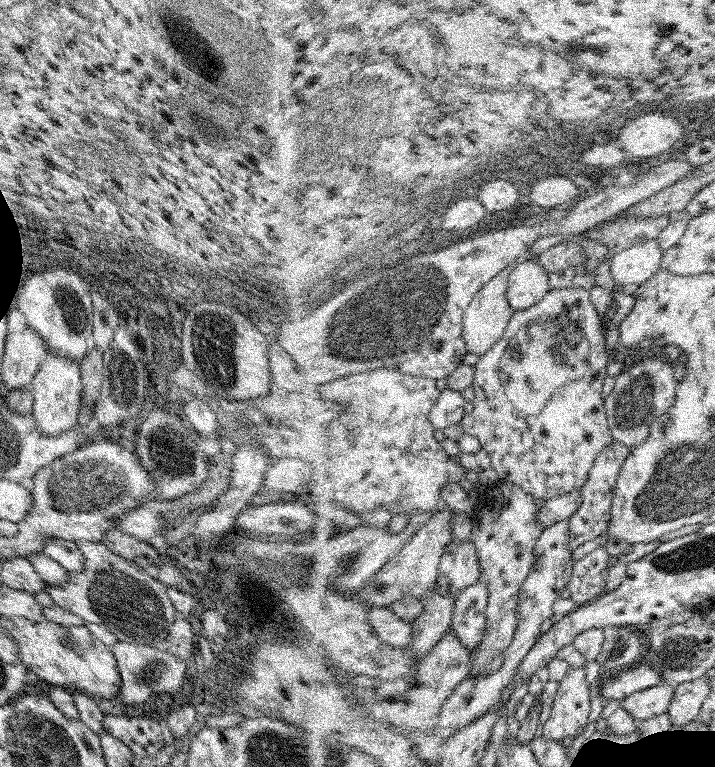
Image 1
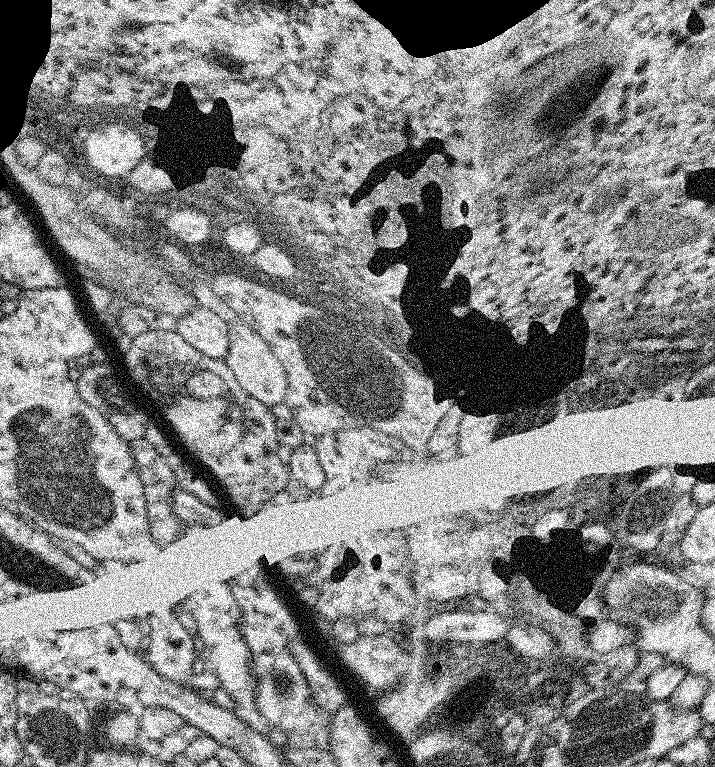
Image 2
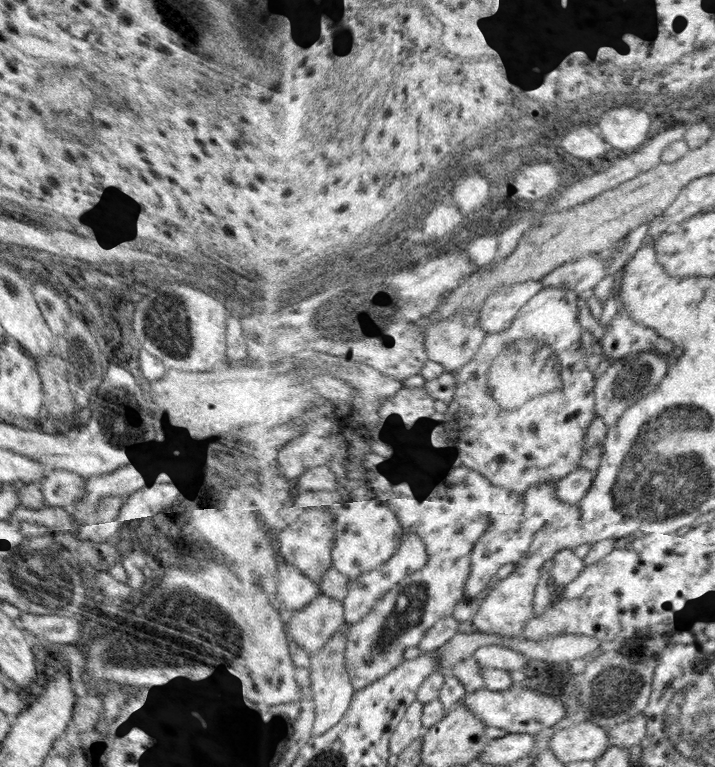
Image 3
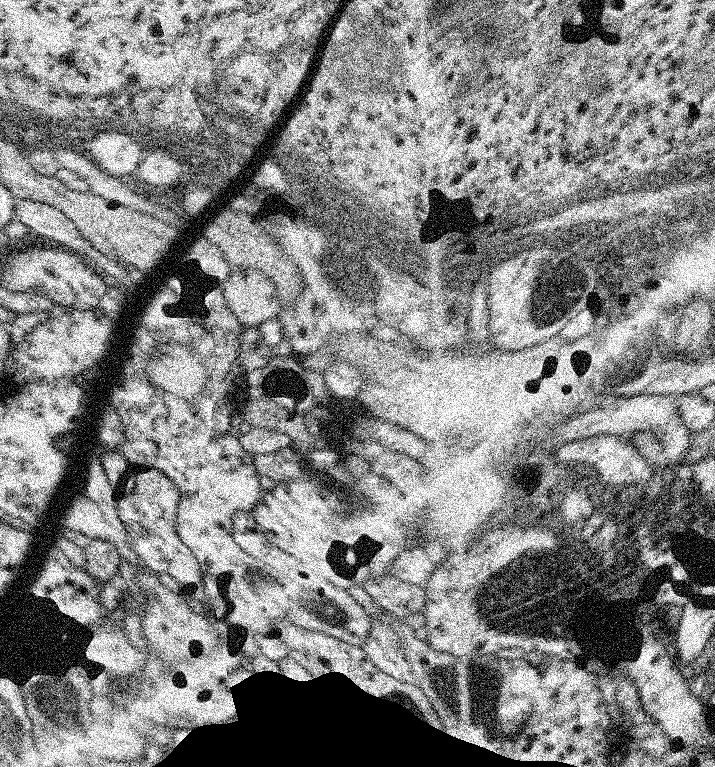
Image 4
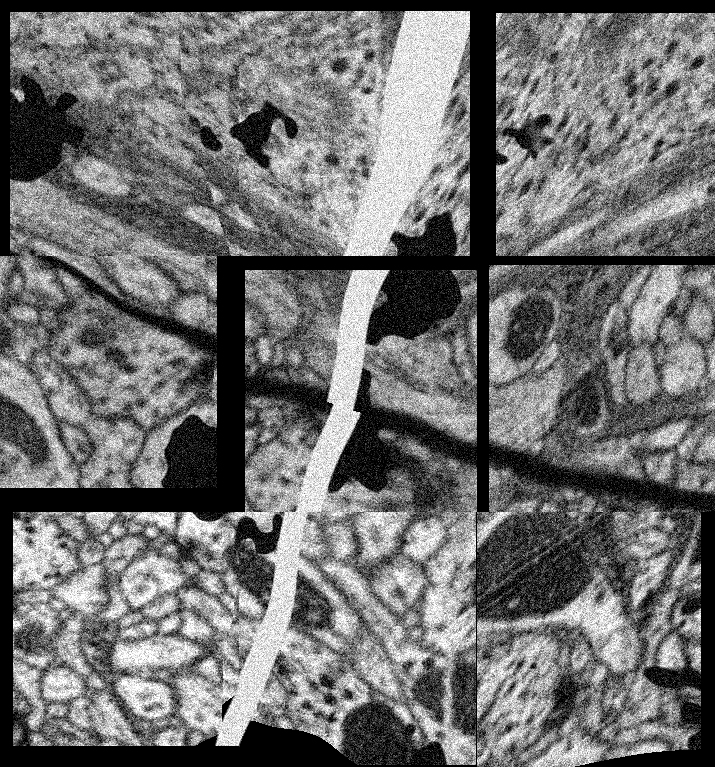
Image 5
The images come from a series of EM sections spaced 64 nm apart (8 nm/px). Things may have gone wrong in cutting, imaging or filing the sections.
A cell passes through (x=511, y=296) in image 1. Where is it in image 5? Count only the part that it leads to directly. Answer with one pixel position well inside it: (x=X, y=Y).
(x=141, y=279)

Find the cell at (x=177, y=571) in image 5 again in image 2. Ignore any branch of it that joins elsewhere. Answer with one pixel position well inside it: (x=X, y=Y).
(x=21, y=429)

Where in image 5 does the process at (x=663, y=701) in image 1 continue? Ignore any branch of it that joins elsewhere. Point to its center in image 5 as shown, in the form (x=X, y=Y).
(x=60, y=685)

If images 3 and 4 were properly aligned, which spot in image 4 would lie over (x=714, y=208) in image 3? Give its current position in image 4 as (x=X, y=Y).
(x=42, y=237)

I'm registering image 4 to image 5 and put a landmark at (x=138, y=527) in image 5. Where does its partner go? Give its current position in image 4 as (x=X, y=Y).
(x=150, y=574)

